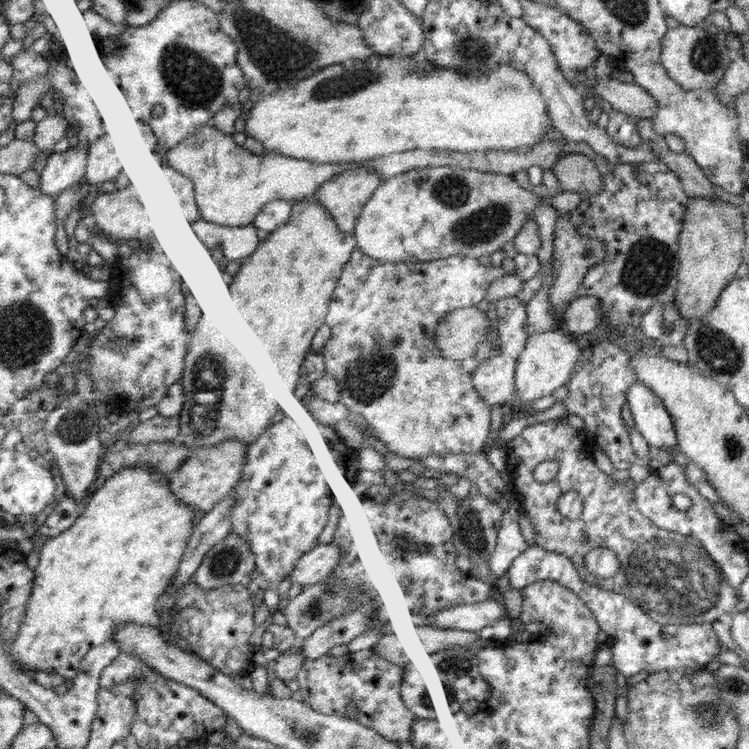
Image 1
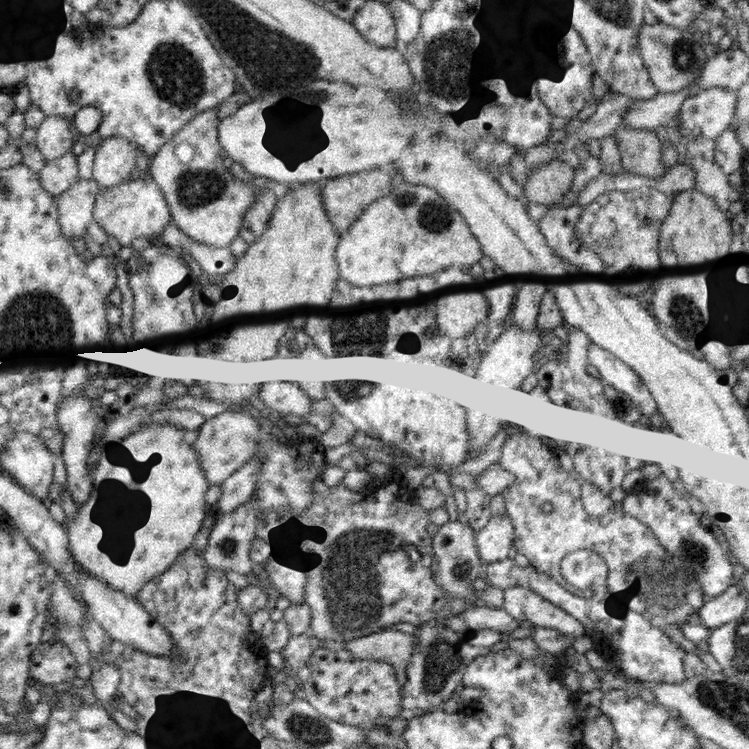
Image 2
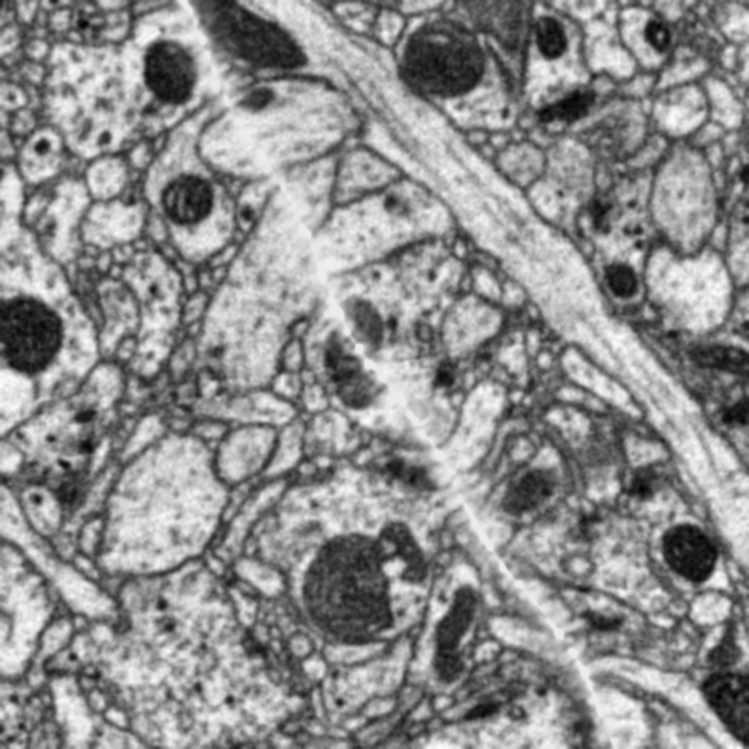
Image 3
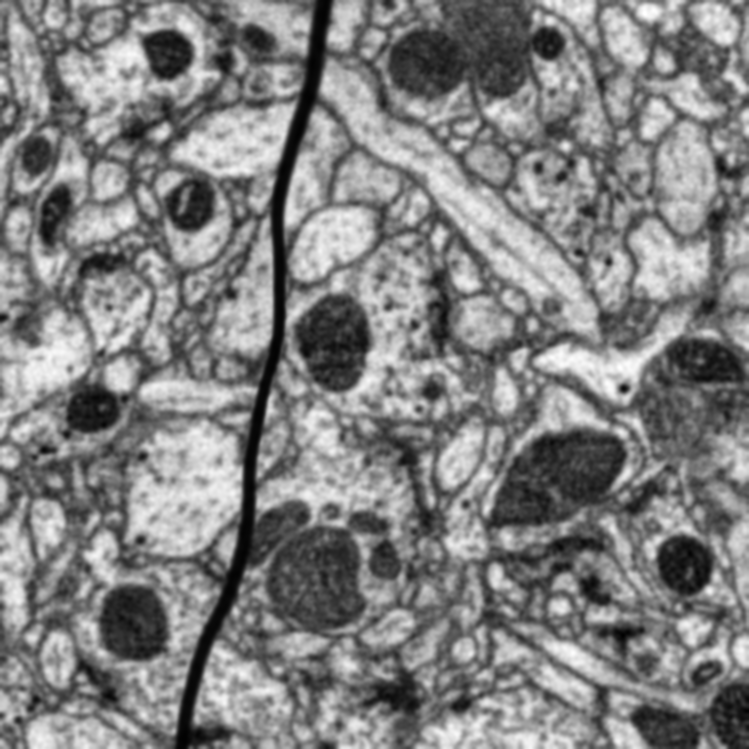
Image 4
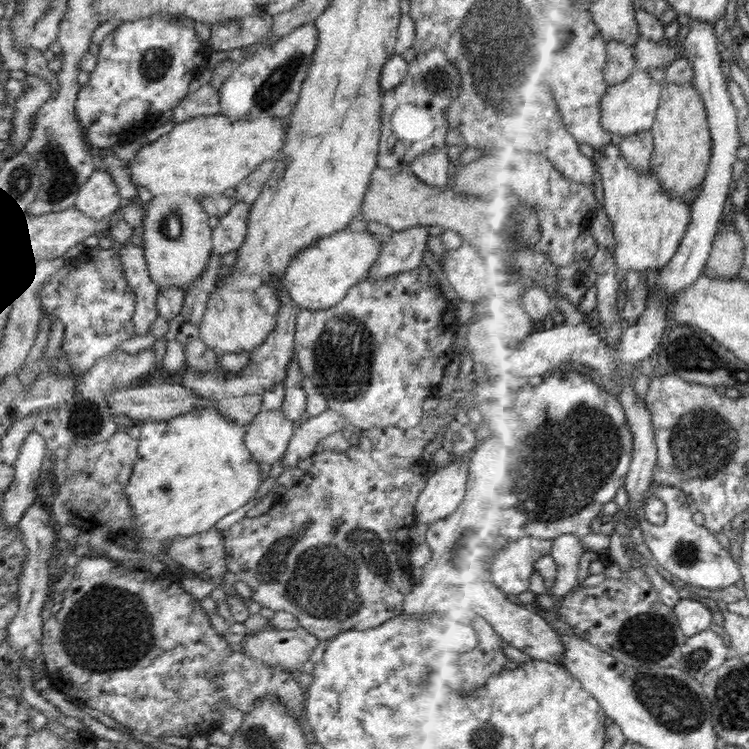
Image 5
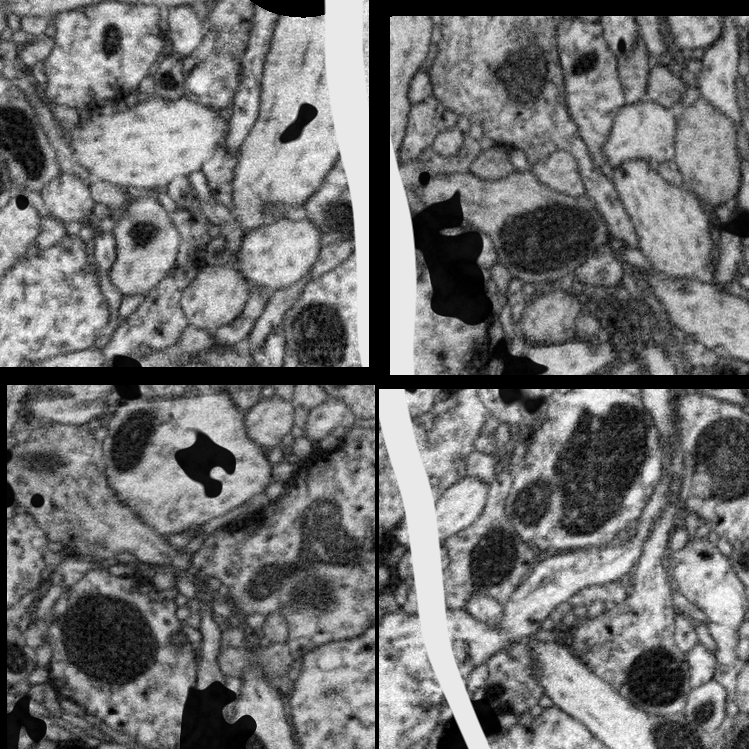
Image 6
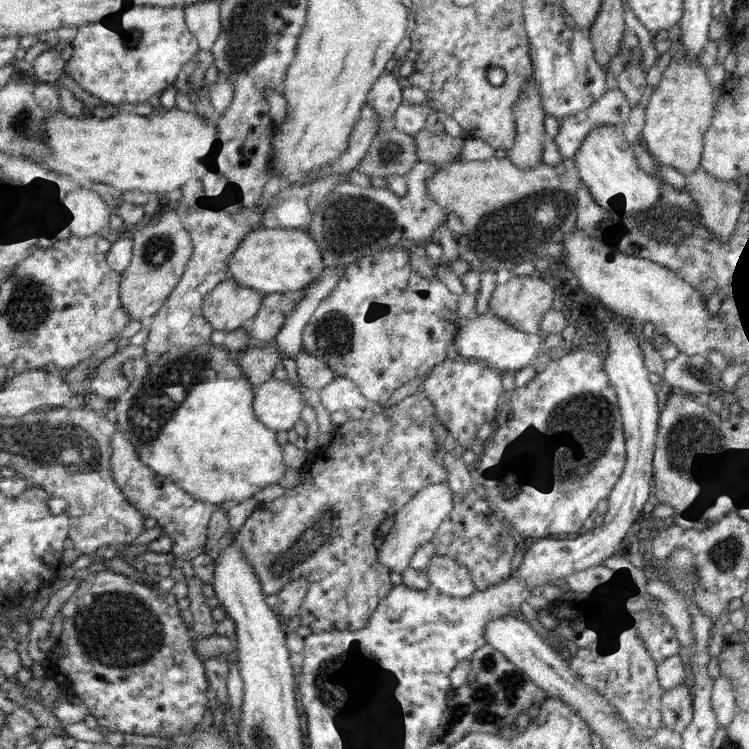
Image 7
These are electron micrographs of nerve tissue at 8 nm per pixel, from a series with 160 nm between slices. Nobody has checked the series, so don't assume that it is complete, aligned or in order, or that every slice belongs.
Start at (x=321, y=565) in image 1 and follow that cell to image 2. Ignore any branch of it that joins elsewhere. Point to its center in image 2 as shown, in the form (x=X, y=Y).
(x=288, y=575)

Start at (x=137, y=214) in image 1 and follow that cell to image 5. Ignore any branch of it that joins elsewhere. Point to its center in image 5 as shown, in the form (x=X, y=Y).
(x=46, y=237)

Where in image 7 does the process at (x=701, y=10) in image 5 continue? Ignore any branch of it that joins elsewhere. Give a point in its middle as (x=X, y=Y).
(x=657, y=5)

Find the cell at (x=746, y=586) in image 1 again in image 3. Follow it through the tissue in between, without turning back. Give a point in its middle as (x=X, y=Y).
(x=708, y=608)

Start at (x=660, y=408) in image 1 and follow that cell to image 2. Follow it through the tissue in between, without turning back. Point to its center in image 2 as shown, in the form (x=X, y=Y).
(x=610, y=369)

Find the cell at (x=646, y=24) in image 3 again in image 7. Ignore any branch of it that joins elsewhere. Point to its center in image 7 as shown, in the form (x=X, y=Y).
(x=581, y=0)

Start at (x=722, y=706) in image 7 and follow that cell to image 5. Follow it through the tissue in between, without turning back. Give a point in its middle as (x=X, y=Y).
(x=742, y=630)

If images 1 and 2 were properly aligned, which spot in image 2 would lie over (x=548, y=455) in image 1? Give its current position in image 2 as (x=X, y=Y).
(x=531, y=462)

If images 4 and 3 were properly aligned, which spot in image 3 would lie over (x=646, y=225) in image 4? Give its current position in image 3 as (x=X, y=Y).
(x=646, y=219)

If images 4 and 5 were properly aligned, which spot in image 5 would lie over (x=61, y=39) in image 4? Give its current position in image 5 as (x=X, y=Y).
(x=64, y=60)

